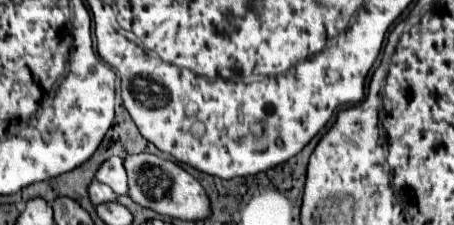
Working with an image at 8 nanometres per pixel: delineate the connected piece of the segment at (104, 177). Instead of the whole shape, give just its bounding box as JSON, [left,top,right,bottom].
[96,157,128,195]

